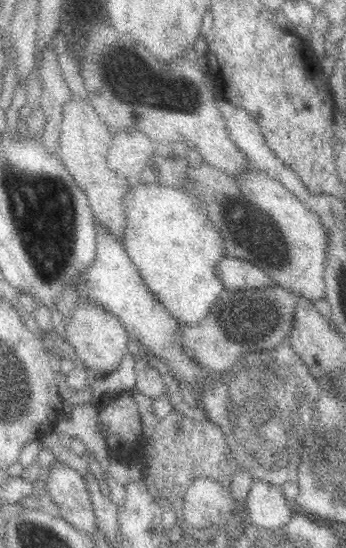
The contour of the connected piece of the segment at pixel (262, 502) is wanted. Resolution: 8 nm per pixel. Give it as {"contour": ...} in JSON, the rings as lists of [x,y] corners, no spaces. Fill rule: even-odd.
{"contour":[[[255,479],[247,495],[252,525],[265,531],[285,529],[293,521],[289,490],[286,485]]]}

